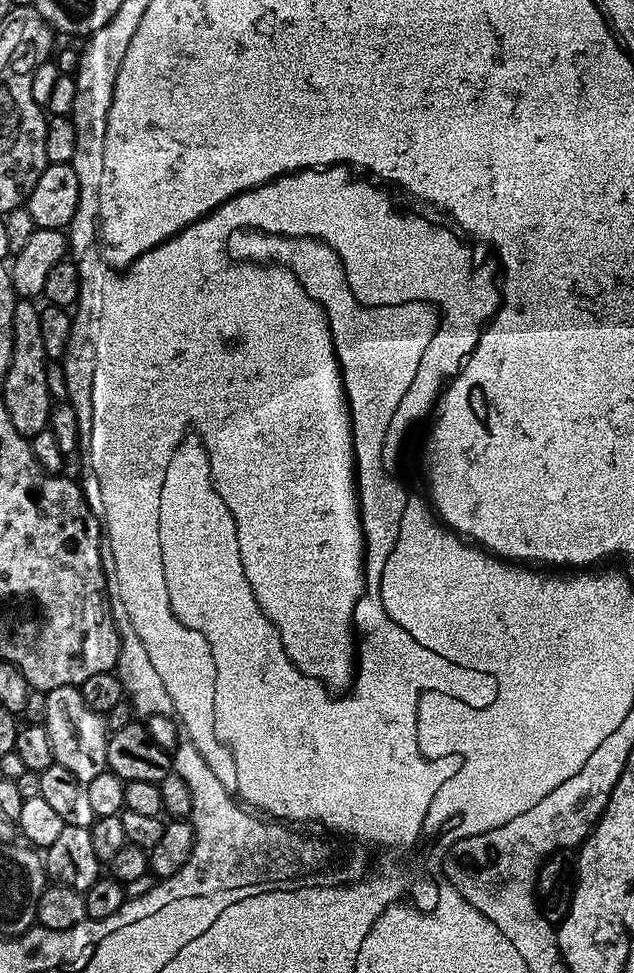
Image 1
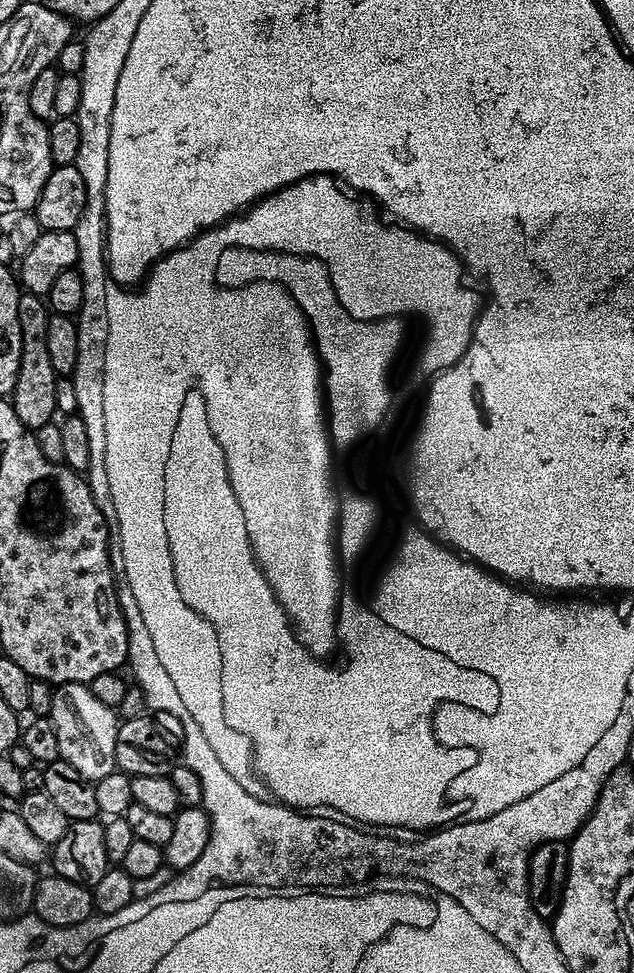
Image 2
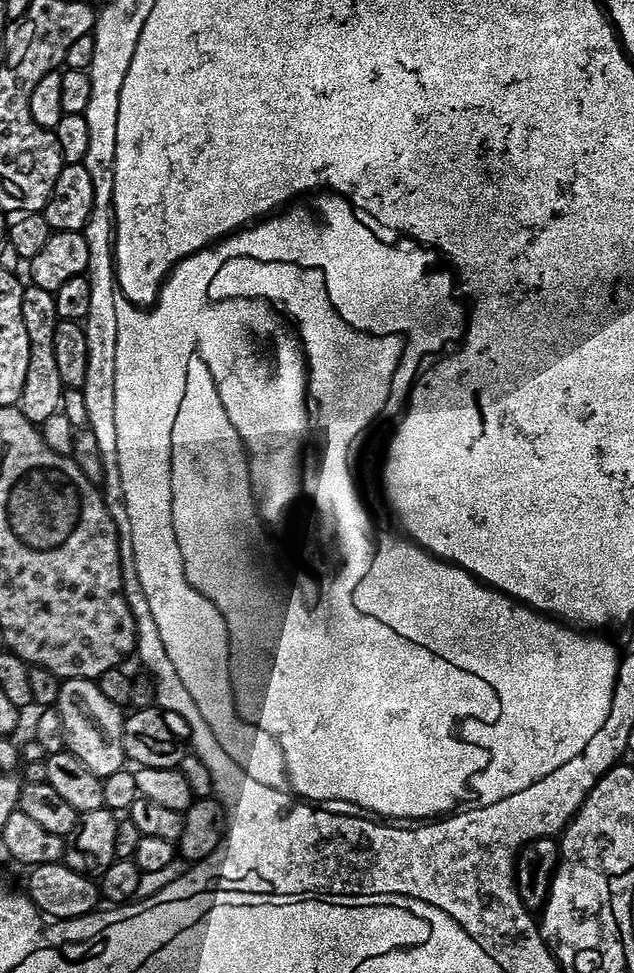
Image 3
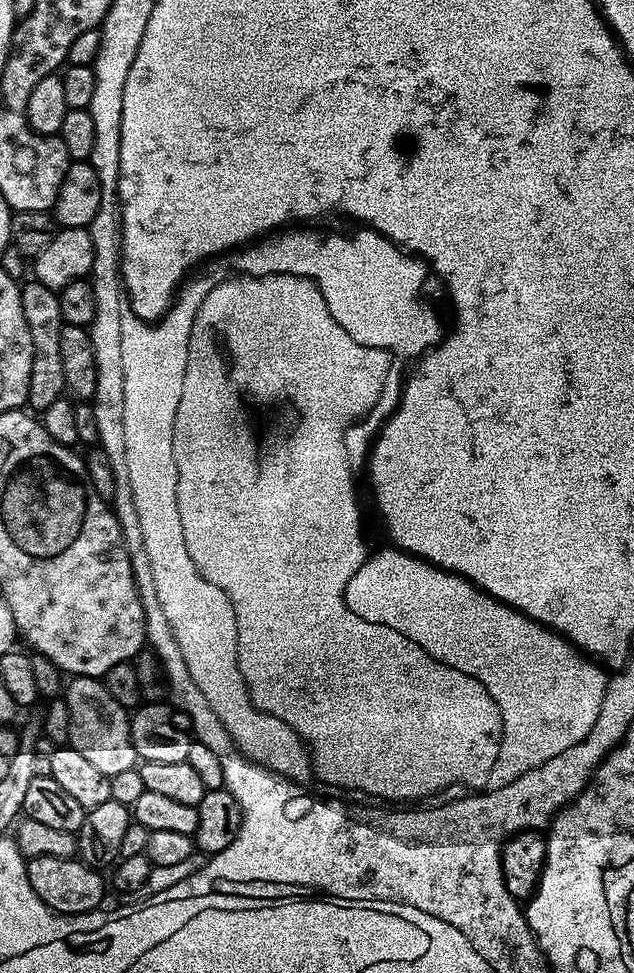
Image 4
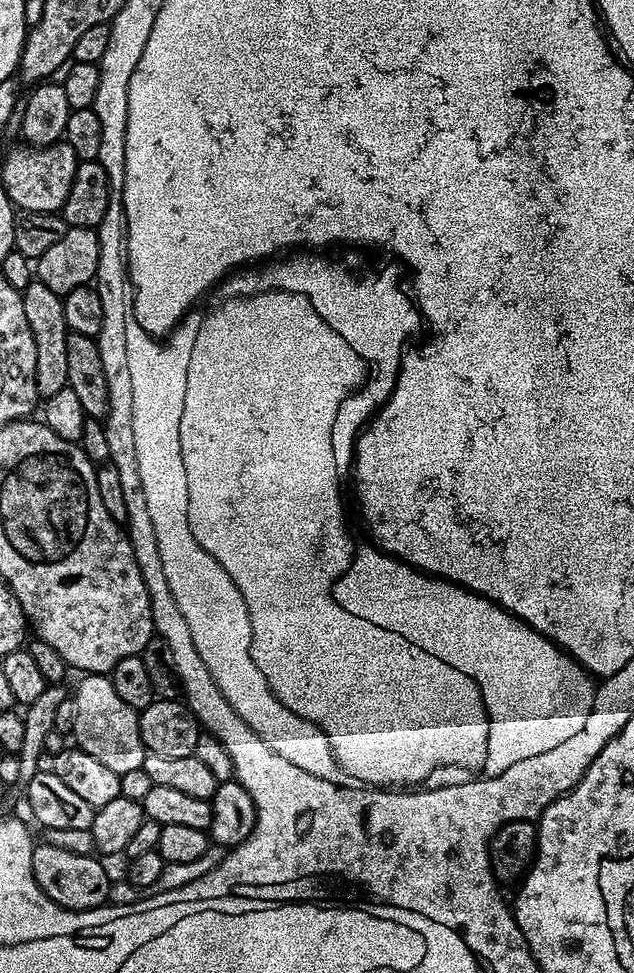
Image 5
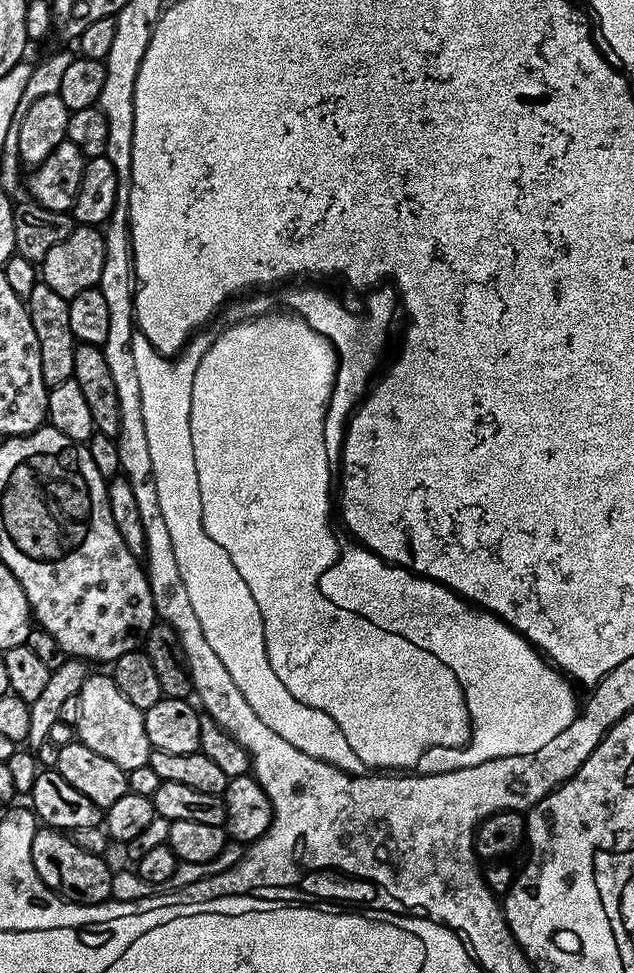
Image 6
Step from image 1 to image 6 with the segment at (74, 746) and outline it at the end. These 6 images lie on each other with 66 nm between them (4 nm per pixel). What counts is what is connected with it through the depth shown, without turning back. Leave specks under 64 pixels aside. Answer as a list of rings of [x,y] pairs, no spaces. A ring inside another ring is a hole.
[[[89,675],[88,681],[80,691],[80,715],[75,722],[75,735],[79,743],[90,746],[90,750],[102,754],[102,758],[122,766],[124,772],[134,770],[138,766],[148,763],[148,754],[152,751],[150,742],[146,738],[143,711],[118,690],[111,675]]]

